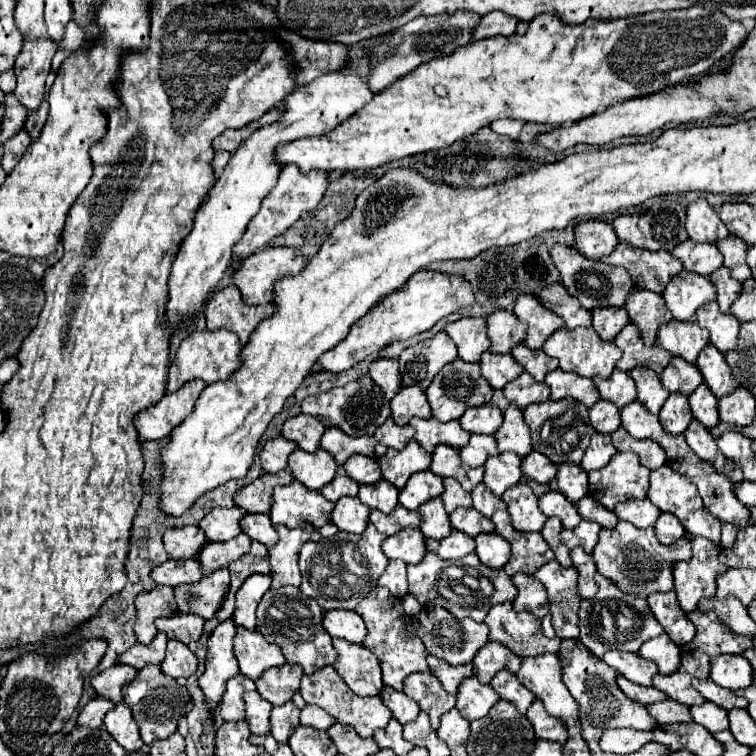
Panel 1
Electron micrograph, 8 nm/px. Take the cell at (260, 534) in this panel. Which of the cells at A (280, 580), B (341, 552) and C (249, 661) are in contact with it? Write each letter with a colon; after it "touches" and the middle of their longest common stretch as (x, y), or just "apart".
A: touches (277, 539)
B: apart
C: apart

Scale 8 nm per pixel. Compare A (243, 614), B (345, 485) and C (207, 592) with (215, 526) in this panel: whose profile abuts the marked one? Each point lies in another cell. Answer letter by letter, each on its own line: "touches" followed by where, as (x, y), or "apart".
A: apart
B: apart
C: apart

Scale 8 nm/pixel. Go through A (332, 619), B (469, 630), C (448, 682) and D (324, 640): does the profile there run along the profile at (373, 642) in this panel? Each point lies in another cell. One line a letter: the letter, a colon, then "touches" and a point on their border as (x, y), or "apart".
A: touches (365, 625)
B: touches (419, 637)
C: touches (427, 663)
D: apart

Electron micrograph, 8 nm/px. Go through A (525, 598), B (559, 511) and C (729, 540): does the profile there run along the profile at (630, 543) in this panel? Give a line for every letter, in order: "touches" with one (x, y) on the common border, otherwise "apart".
A: apart
B: apart
C: apart

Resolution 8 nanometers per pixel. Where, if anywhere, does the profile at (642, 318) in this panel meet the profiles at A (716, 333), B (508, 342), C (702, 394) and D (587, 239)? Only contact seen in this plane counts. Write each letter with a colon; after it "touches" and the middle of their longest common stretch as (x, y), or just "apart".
A: apart
B: apart
C: apart
D: apart

